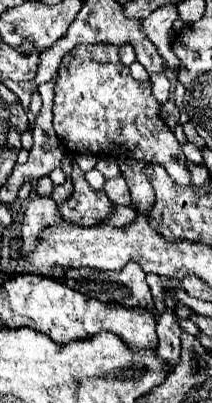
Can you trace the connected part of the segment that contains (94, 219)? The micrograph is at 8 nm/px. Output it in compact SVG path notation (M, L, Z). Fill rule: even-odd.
M71 160L71 180L75 192L67 202L59 206L59 216L75 226L91 227L105 222L115 206L103 190L93 190L85 182L83 170L75 160Z

